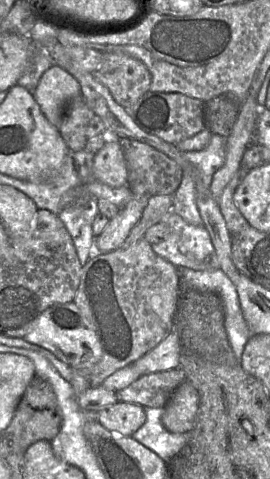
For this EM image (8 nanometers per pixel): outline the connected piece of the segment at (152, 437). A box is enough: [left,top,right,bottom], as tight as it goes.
[131,408,190,462]

